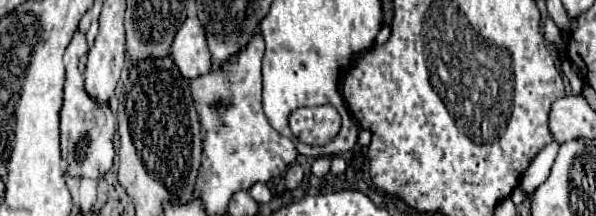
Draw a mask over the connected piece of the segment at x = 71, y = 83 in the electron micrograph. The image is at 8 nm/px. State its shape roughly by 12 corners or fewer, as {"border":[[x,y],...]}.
{"border":[[87,37],[65,49],[61,155],[75,177],[113,165],[115,117],[83,91]]}

